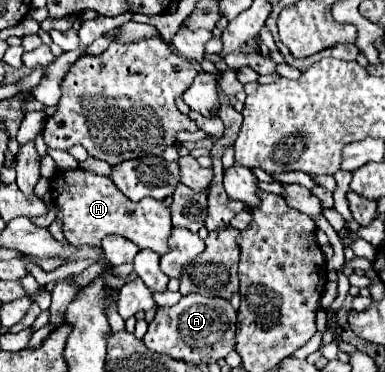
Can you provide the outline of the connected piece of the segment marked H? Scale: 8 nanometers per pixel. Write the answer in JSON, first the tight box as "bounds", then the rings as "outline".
{"bounds":[52,170,172,256],"outline":[[[58,170],[52,180],[52,198],[58,204],[58,218],[62,220],[64,236],[74,246],[98,246],[104,236],[118,234],[138,244],[140,248],[150,248],[160,256],[168,252],[168,234],[172,232],[170,210],[160,200],[144,198],[140,202],[130,202],[112,186],[108,176],[98,176],[86,170]]]}

